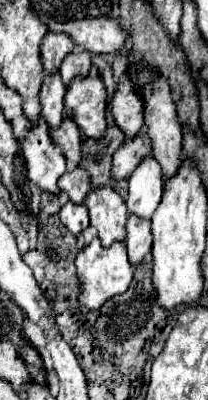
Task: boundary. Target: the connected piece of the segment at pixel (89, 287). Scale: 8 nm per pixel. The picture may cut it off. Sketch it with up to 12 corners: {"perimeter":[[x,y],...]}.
{"perimeter":[[123,242],[77,254],[79,304],[97,310],[133,280]]}

